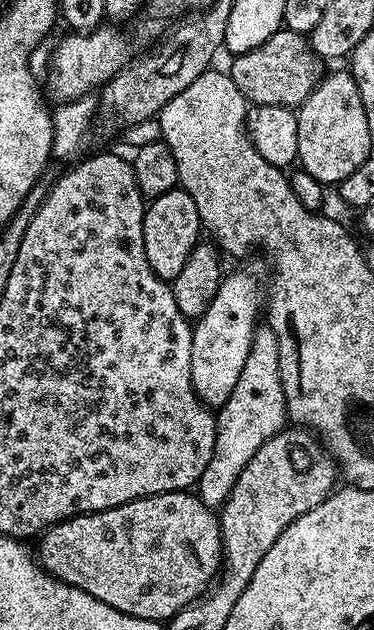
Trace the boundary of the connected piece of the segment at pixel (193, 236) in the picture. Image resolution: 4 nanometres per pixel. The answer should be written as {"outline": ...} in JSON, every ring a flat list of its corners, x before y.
{"outline":[[178,187,152,198,143,219,143,247,154,273,162,279,177,277,179,271,183,271,183,263,187,263,187,255,191,255,193,248,199,244,200,237,197,236,200,233,203,233,203,222,195,207,195,199,191,199,184,189]]}

